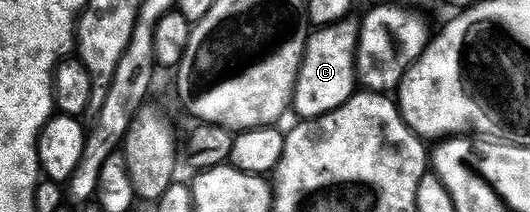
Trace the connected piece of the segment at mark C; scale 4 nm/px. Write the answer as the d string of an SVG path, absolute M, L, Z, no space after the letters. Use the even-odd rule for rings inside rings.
M316 29L313 32L304 47L304 56L296 71L296 84L292 87L292 107L304 121L330 113L354 94L354 51L349 40L347 43L331 35L333 32L328 29Z

